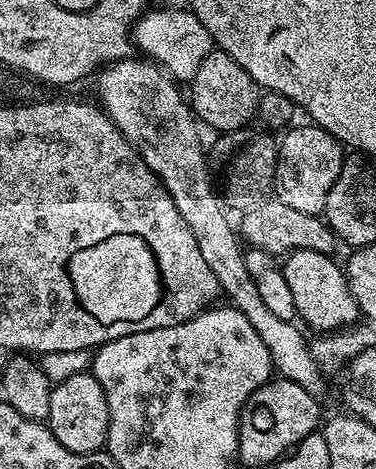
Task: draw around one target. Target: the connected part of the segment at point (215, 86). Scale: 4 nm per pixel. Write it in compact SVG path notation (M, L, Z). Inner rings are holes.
M212 50L197 68L189 81L189 103L204 125L216 128L216 133L246 129L247 123L256 115L261 89L254 78L228 52ZM207 123L207 124L206 124Z

